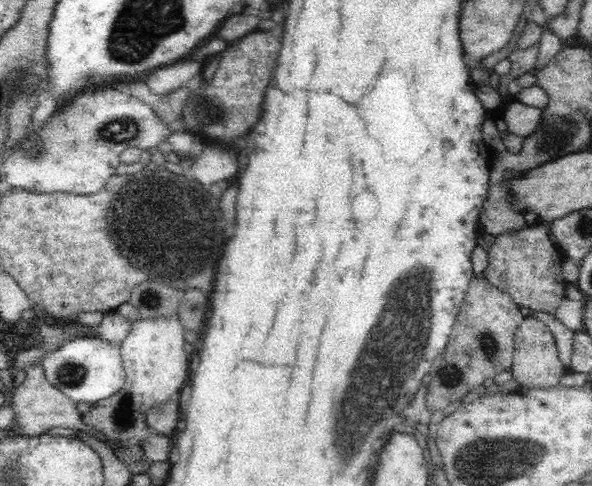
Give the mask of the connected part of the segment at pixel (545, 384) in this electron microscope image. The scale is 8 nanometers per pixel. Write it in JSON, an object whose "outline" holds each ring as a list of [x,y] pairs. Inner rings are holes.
{"outline":[[[527,316],[515,328],[515,352],[512,364],[512,382],[521,388],[555,388],[561,374],[566,372],[558,357],[556,340],[547,326],[535,316]]]}

